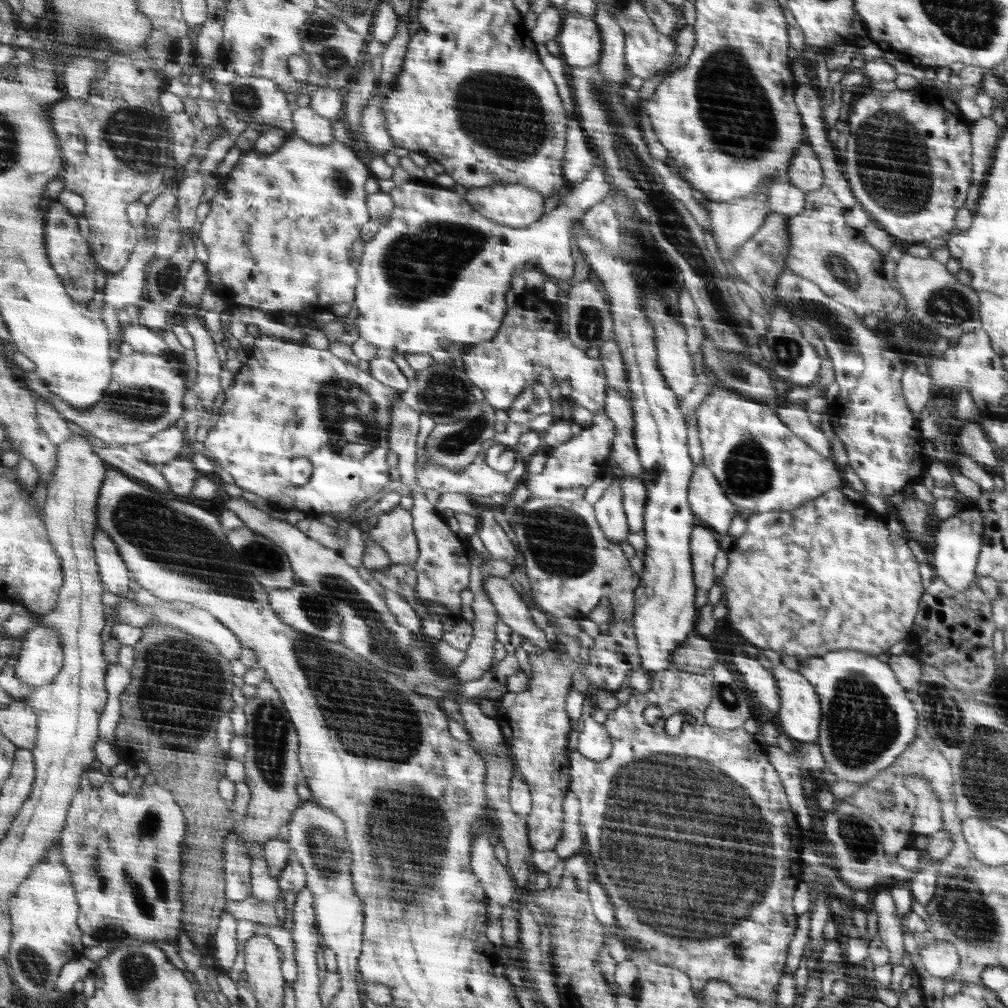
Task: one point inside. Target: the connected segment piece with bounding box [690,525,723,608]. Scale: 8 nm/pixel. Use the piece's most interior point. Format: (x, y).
(705, 544)

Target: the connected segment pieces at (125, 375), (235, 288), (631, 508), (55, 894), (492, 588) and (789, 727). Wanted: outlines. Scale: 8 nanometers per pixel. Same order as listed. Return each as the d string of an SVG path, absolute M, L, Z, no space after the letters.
M172 350L161 354L136 352L133 355L122 355L115 361L115 376L106 392L106 398L90 410L72 408L64 398L52 394L36 371L20 374L28 380L32 391L36 390L38 395L50 399L64 418L78 424L108 446L134 450L138 443L152 440L160 432L168 430L184 418L188 377L183 369L184 363L180 363L178 355Z
M290 135L287 141L272 154L256 150L242 153L232 172L226 177L226 181L215 185L210 201L211 211L200 232L200 237L205 243L210 256L207 266L211 282L217 287L217 294L230 307L252 307L273 316L279 311L290 310L294 314L306 311L325 317L326 306L338 304L338 302L352 302L356 282L359 282L358 264L362 264L360 258L363 258L362 250L364 250L366 244L362 235L362 226L371 220L366 204L368 194L364 190L364 184L366 184L368 176L370 176L370 172L368 172L366 164L358 160L356 152L336 139L327 145L316 145L302 139L302 137Z
M624 474L620 478L620 485L622 485L622 502L629 533L641 533L644 531L644 508L648 500L648 491L640 476L632 474Z
M62 842L50 848L46 859L34 867L32 875L20 885L18 894L11 900L13 941L8 960L15 984L28 996L39 999L58 990L56 981L62 968L84 955L84 931L79 925L81 912L78 891L70 867L64 861Z
M490 576L483 585L487 596L494 604L499 621L512 629L513 634L526 637L539 650L552 651L552 641L533 621L533 609L526 605L508 582L508 577Z
M776 666L772 670L778 681L778 692L780 694L780 710L778 710L779 726L783 732L794 741L800 743L817 743L820 733L820 720L822 719L822 704L816 687L797 670L786 666Z

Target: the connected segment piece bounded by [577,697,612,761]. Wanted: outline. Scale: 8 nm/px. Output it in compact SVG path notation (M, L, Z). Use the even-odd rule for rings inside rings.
M585 697L581 716L584 727L580 730L577 751L586 758L600 761L612 752L612 739L606 727L591 717L594 708L591 699Z

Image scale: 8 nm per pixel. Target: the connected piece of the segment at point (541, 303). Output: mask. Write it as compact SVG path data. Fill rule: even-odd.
M525 293L519 297L514 308L507 310L502 328L492 340L461 347L463 368L471 382L483 391L490 406L506 411L512 406L515 396L522 393L524 387L538 381L540 372L549 368L554 380L570 381L572 391L569 396L576 404L591 413L605 408L608 383L603 361L588 358L586 351L571 340L556 338L558 322L556 312L548 306L546 299Z

